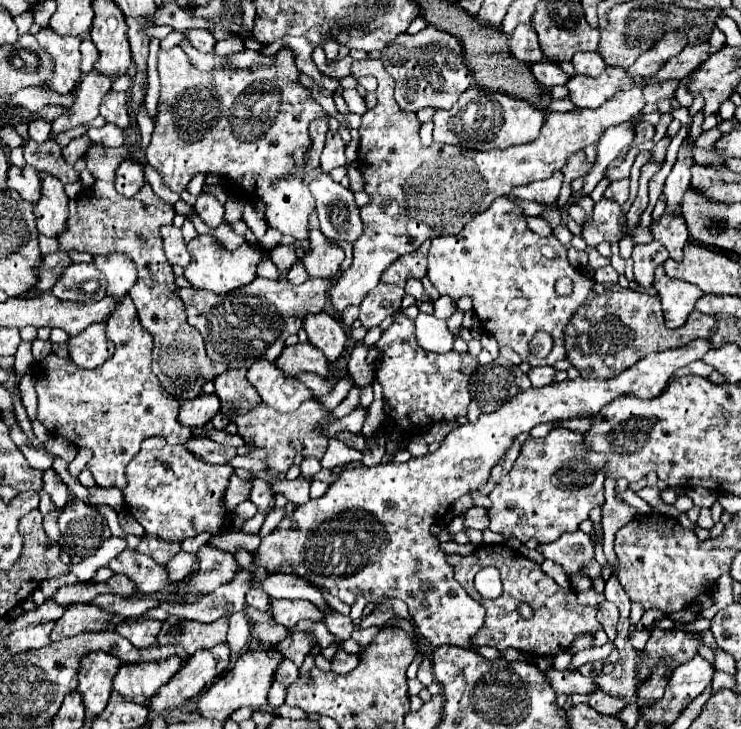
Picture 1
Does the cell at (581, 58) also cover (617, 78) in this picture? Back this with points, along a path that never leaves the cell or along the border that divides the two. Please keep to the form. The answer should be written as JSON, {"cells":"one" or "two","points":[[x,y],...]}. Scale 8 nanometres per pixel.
{"cells":"two","points":[[577,73],[579,75],[588,75],[592,78],[597,78],[607,68],[607,66]]}

